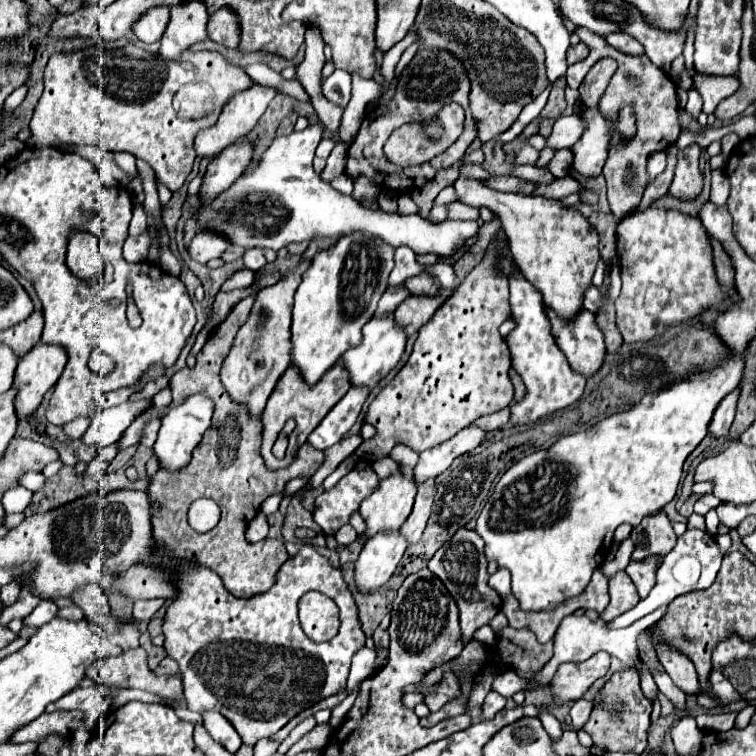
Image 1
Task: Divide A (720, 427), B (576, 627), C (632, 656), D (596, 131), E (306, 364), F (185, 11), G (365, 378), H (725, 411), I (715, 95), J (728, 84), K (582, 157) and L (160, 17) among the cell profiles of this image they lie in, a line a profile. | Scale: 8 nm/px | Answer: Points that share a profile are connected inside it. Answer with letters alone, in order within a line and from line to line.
A H
B C
D K
E
F
G
I J
L

